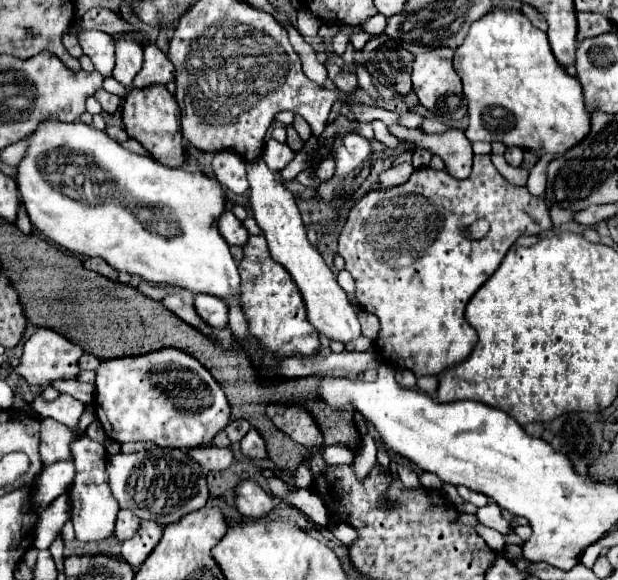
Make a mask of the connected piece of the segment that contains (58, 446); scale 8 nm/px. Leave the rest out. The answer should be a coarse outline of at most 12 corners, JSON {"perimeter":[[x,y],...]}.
{"perimeter":[[86,407],[78,429],[42,419],[40,457],[44,467],[70,457],[68,443],[94,421]]}

